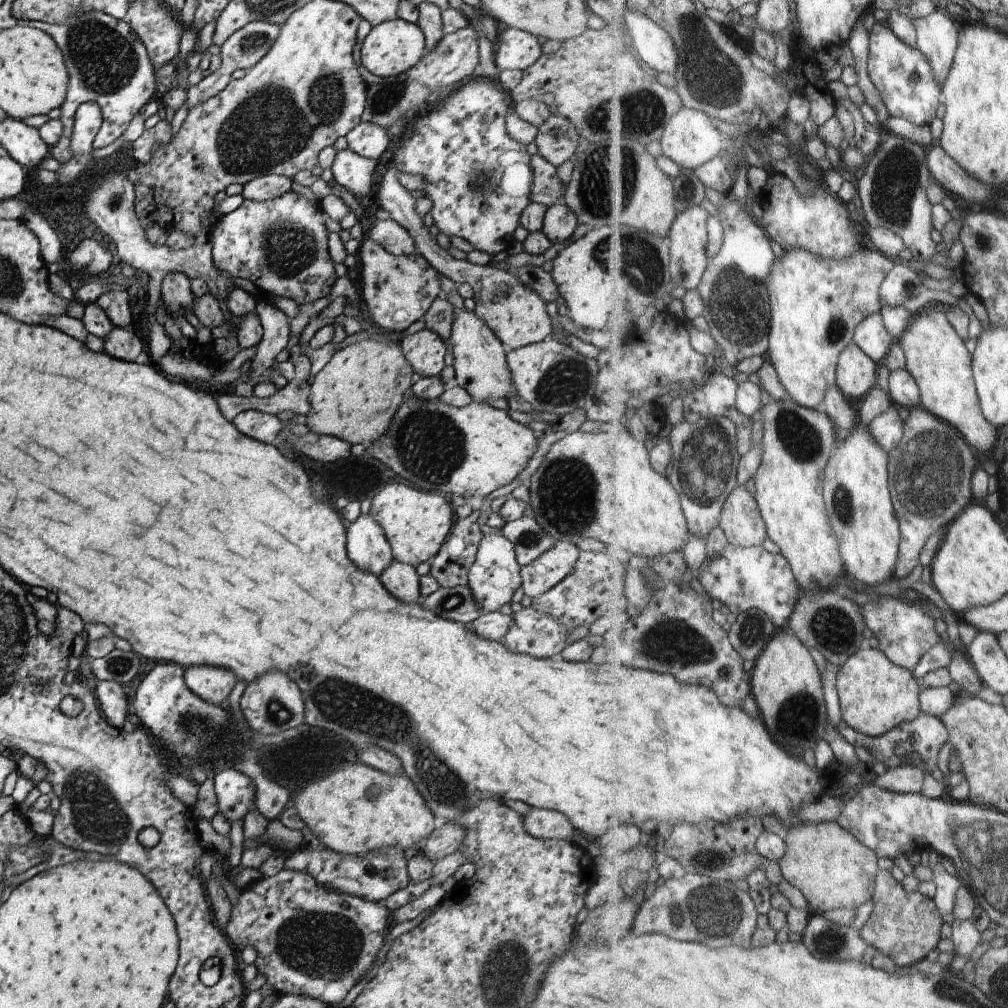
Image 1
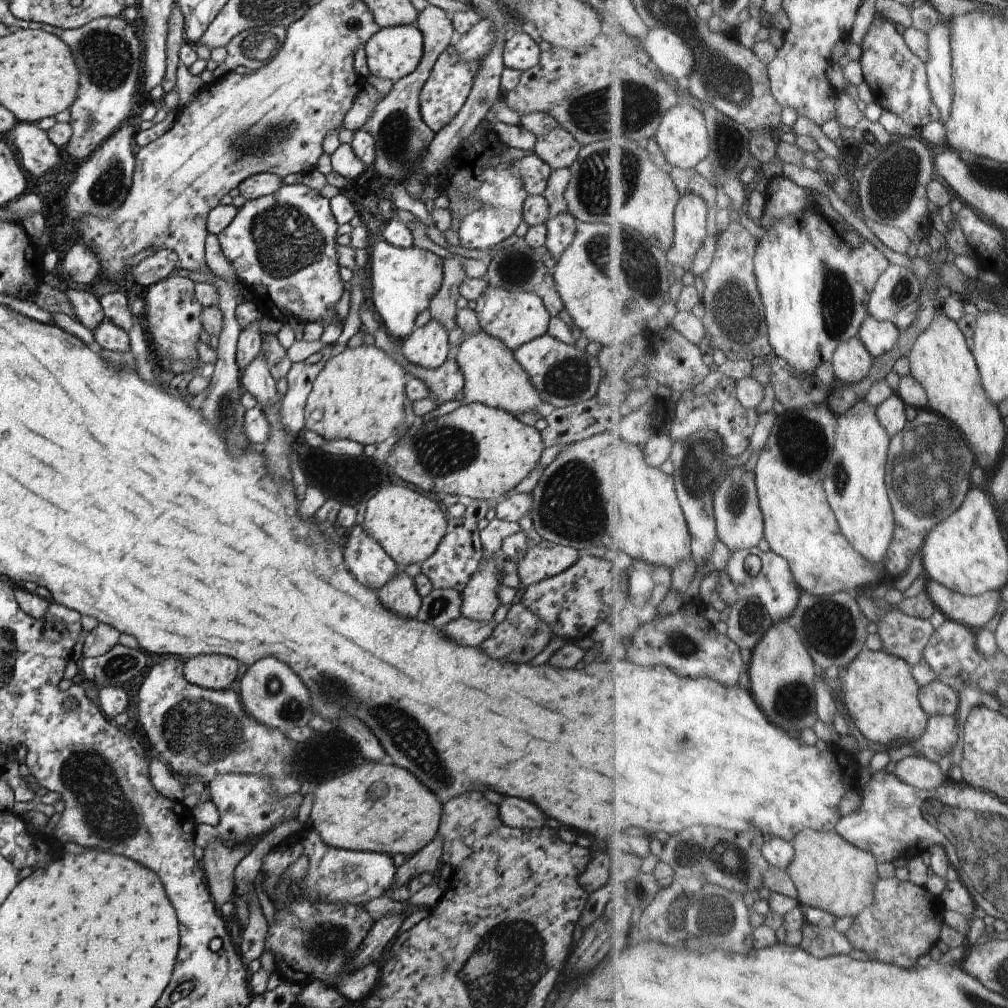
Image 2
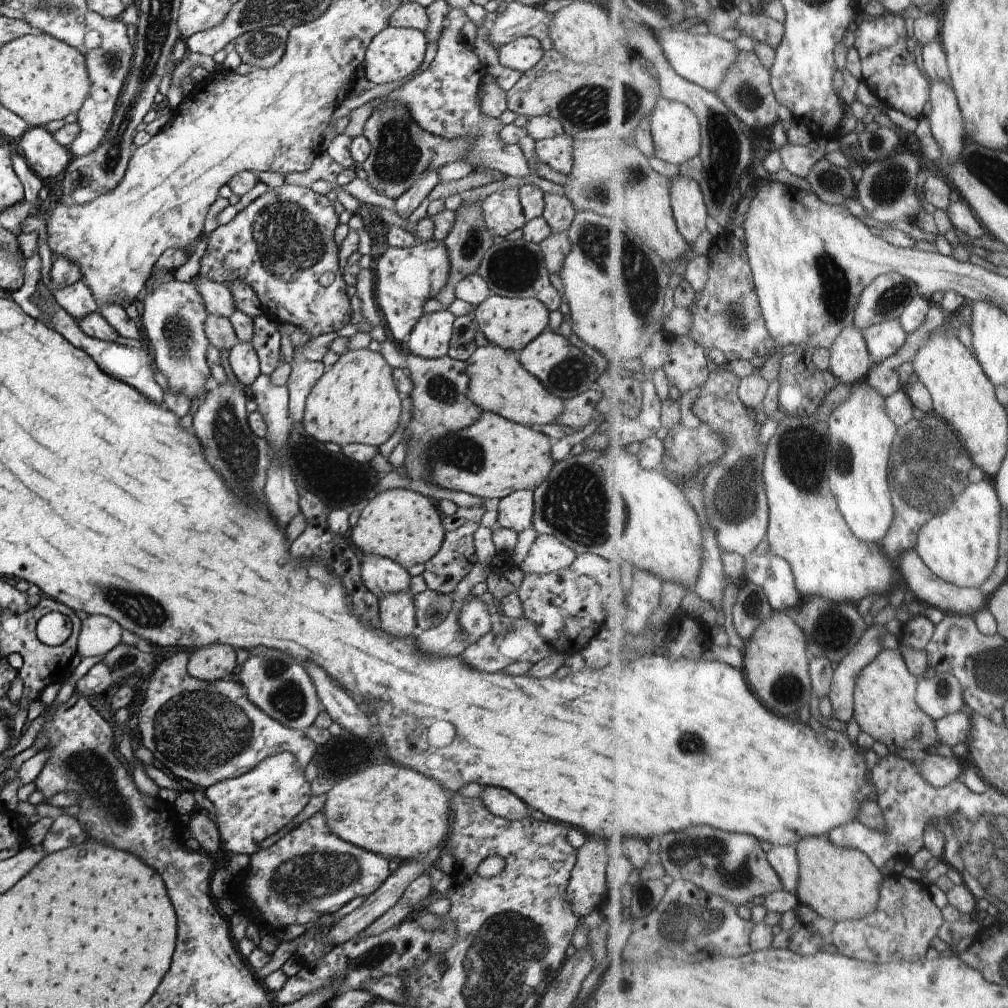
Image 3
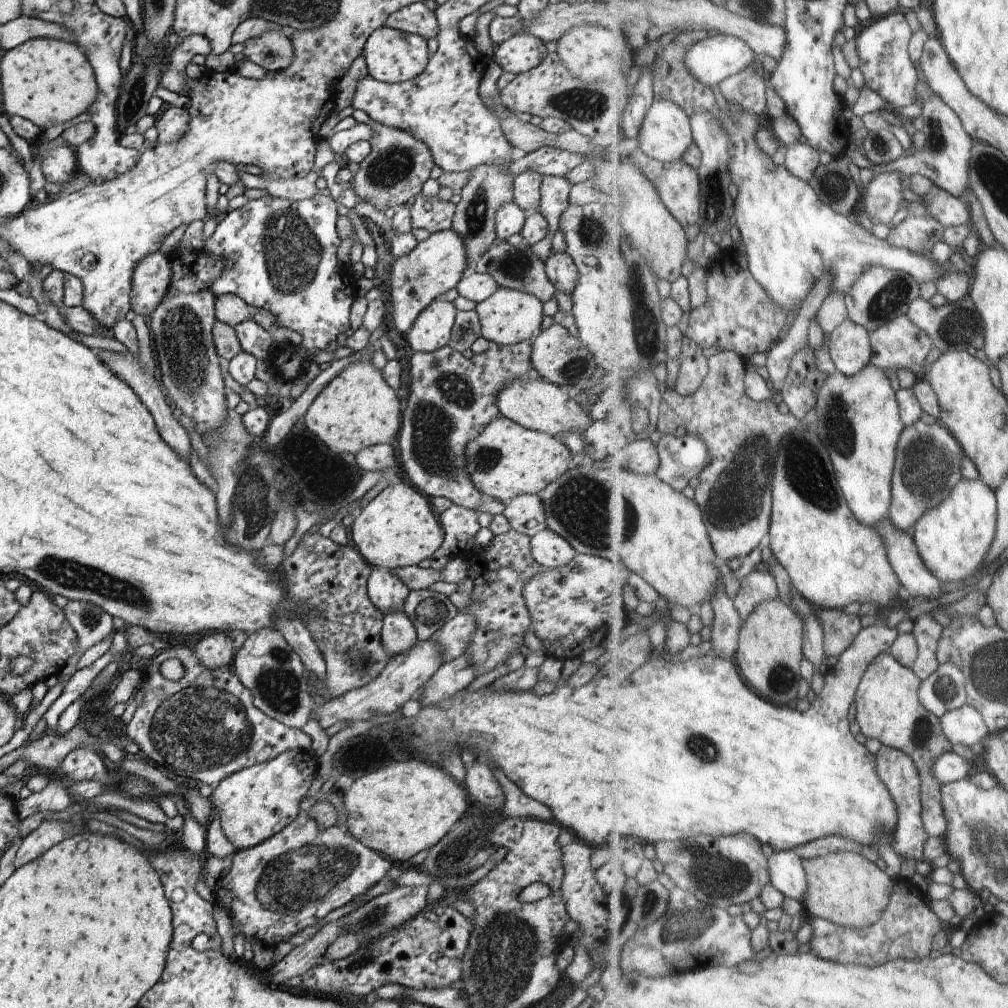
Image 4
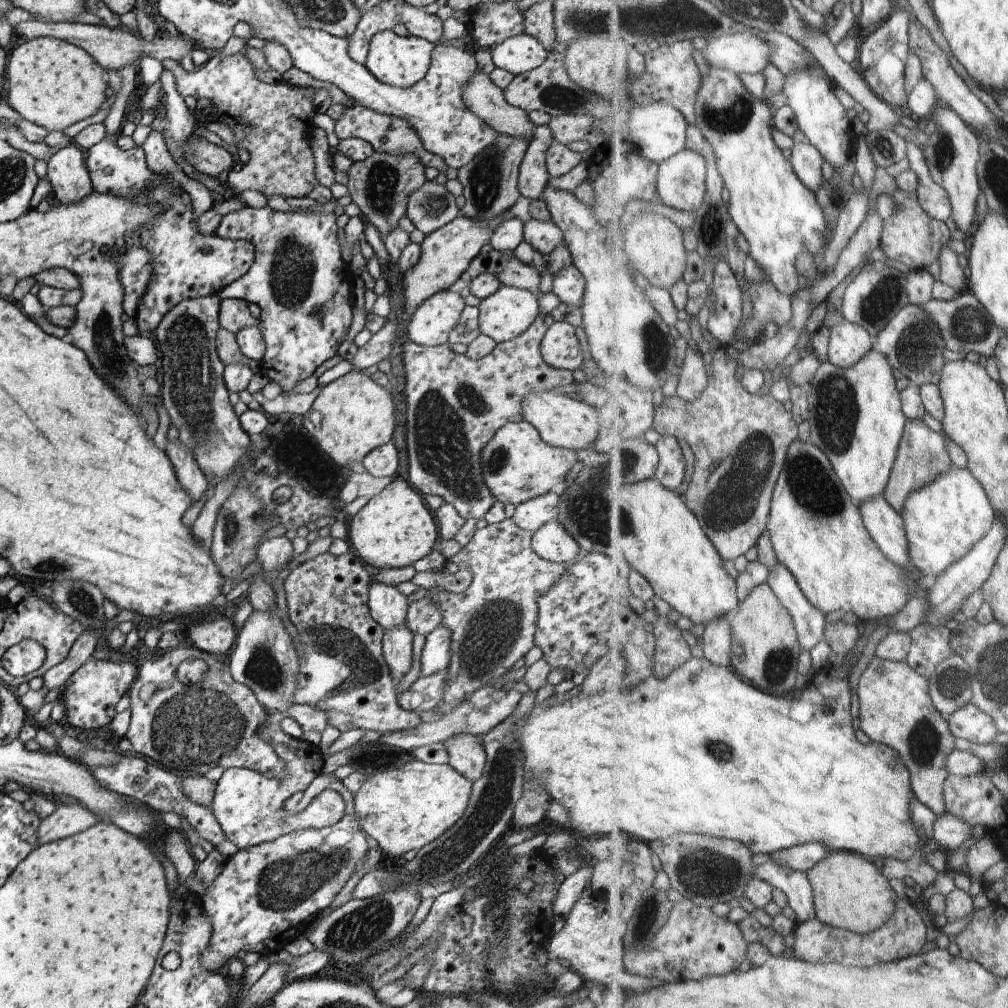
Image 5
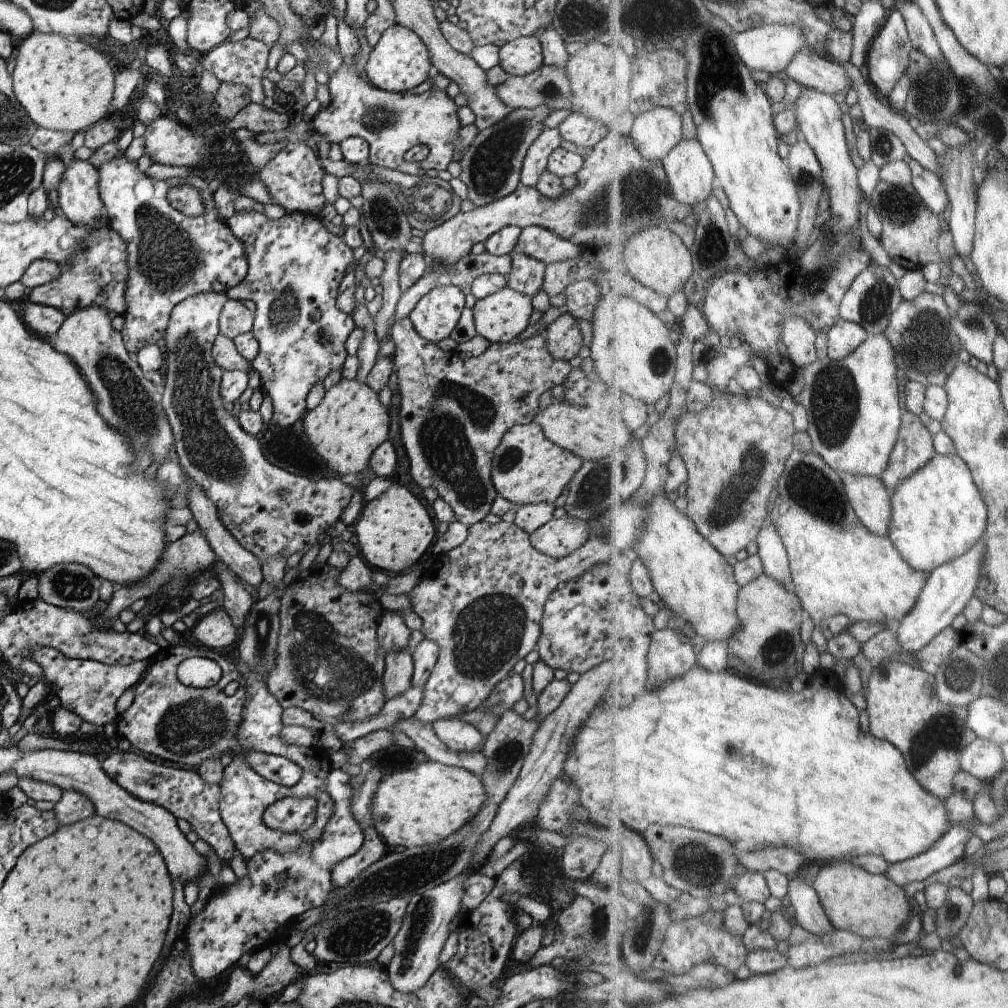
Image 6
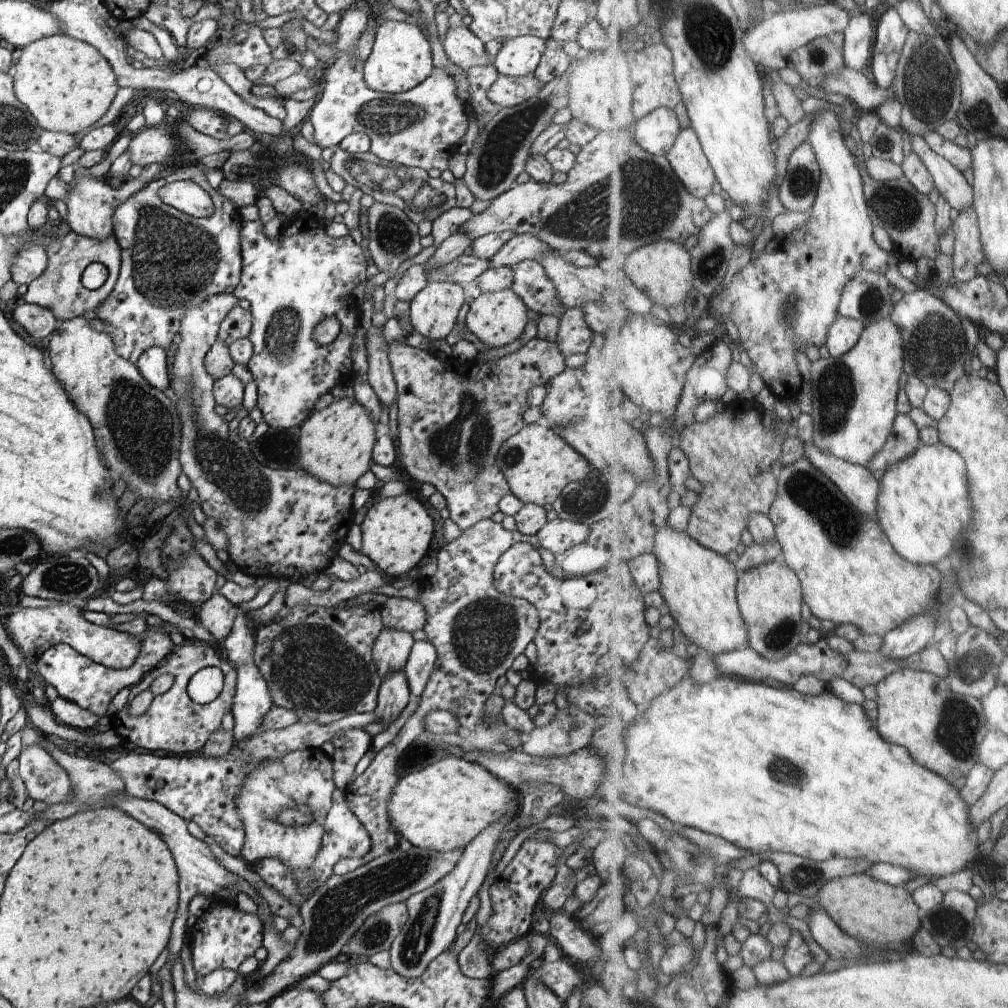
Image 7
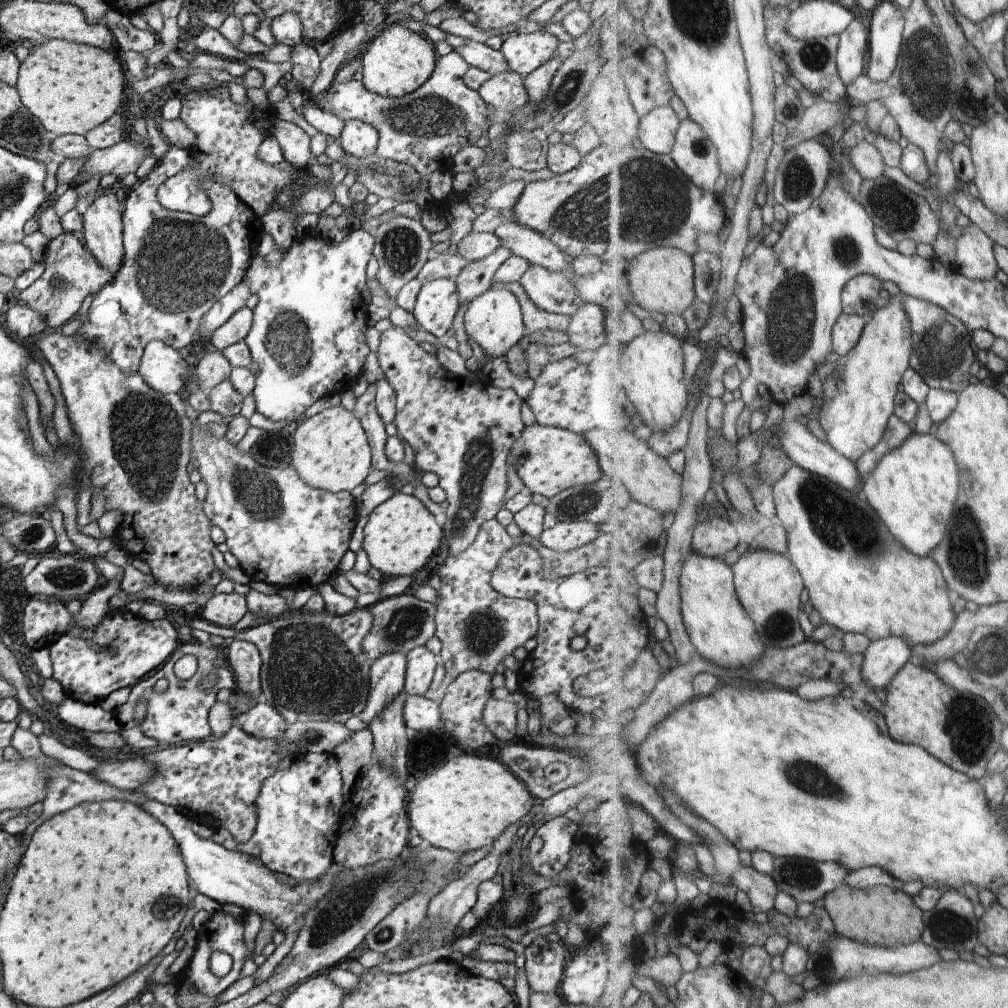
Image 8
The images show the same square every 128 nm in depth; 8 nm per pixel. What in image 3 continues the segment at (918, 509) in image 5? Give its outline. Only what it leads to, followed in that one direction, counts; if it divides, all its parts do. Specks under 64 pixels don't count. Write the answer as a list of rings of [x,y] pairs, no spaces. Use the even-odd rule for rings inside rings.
[[[992,478],[974,481],[947,513],[934,517],[920,533],[917,549],[930,568],[947,581],[963,587],[981,587],[1000,562],[1004,505]]]

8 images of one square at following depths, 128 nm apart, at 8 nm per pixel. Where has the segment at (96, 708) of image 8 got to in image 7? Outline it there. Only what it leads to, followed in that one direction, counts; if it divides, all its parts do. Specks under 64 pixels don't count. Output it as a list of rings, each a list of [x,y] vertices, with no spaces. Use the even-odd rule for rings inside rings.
[[[60,696],[51,702],[50,708],[60,725],[94,731],[100,722],[100,717],[94,712],[90,712],[90,710]]]

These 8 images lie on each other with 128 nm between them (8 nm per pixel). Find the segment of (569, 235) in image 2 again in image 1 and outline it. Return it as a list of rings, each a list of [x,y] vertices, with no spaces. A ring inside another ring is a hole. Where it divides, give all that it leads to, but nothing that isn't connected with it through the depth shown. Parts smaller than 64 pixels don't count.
[[[562,202],[550,207],[543,221],[542,232],[551,245],[570,240],[579,223],[576,216]]]

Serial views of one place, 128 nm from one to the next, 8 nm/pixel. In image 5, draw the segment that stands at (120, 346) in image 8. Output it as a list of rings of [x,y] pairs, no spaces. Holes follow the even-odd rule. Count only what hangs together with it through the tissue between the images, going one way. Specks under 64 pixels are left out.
[[[118,135],[106,136],[100,142],[94,144],[86,153],[86,168],[88,170],[93,191],[102,192],[102,194],[116,194],[124,198],[134,198],[140,194],[140,190],[148,188],[152,182],[158,184],[160,176],[151,172],[146,165],[144,150],[134,147],[131,150],[123,151],[116,144]],[[184,189],[176,190],[172,196],[172,204],[152,222],[152,226],[144,228],[140,234],[141,247],[152,254],[152,282],[140,300],[136,321],[138,334],[155,332],[164,318],[176,304],[181,301],[217,294],[224,286],[233,284],[248,272],[254,259],[254,249],[245,240],[224,240],[216,233],[202,234],[198,230],[196,214],[192,210],[192,200]]]

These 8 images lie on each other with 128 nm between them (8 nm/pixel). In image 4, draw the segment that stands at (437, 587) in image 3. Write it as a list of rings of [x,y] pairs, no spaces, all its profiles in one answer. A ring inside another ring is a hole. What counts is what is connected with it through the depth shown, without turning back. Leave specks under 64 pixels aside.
[[[453,504],[440,515],[440,524],[444,532],[442,544],[431,556],[430,568],[440,570],[448,561],[456,556],[467,555],[466,540],[474,539],[480,525],[478,511],[468,510],[460,505]]]

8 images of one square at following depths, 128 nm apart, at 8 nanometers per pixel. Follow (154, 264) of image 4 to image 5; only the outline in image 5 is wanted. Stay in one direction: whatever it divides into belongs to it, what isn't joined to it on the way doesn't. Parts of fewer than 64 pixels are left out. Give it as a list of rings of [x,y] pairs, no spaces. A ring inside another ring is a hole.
[[[132,246],[120,252],[119,276],[124,286],[124,313],[136,319],[140,300],[152,282],[152,254],[143,247]]]

